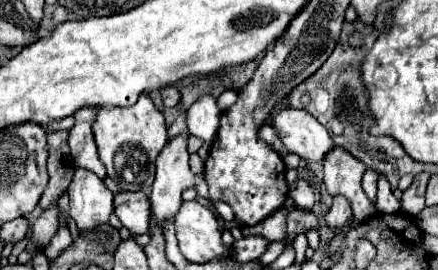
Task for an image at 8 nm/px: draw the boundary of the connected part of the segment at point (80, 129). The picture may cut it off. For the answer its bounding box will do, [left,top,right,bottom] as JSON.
[69,107,105,177]

